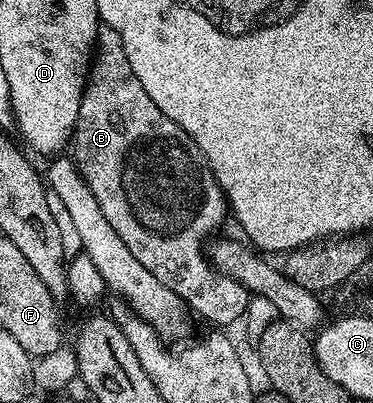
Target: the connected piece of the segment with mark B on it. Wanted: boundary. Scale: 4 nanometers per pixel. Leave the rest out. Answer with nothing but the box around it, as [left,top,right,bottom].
[74,25,249,329]

